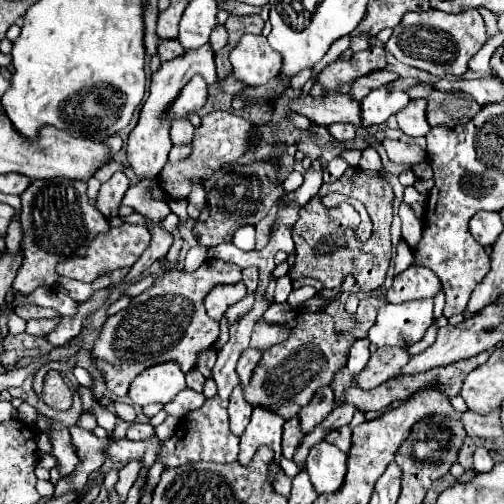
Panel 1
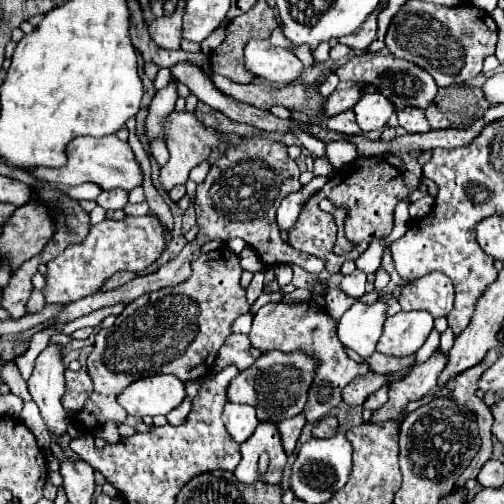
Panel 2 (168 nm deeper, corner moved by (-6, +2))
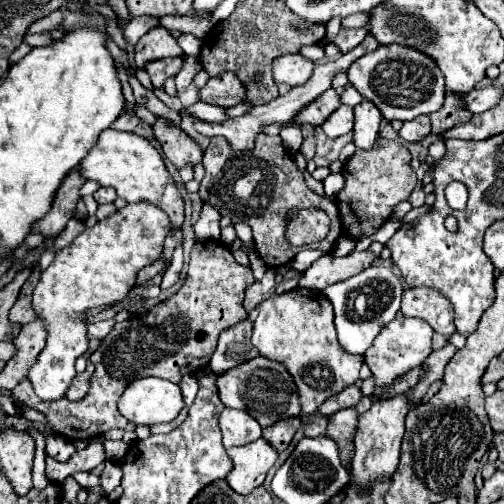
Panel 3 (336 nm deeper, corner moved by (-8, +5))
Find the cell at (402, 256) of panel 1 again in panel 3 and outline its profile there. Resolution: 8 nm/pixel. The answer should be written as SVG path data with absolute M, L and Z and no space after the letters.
M370 266L362 274L348 278L344 282L332 284L324 290L326 298L334 306L336 314L336 330L338 330L338 342L346 352L352 354L364 354L374 338L380 334L380 330L394 320L396 312L400 310L400 296L402 296L402 280L394 276L388 268L384 266Z

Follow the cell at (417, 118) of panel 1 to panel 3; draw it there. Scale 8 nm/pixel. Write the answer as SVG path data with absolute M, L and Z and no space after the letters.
M424 114L418 116L418 118L414 118L414 120L404 122L402 128L400 128L400 136L404 140L410 140L410 142L416 142L416 140L428 136L428 134L430 134L430 120Z

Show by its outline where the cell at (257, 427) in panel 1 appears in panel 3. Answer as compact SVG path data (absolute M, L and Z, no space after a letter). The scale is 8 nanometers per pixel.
M258 438L244 446L228 448L228 456L232 458L234 468L226 476L226 480L232 490L240 494L248 494L256 486L262 486L268 470L278 460L276 448L272 448L264 438Z

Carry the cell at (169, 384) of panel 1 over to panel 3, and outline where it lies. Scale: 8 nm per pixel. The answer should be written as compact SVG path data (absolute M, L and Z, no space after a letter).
M140 378L128 384L118 410L134 424L158 424L174 420L184 408L182 390L162 378Z

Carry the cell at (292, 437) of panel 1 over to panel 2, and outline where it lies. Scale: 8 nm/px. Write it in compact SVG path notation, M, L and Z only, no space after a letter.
M302 413L292 417L292 419L286 419L286 421L278 423L278 433L280 433L280 439L282 439L282 447L284 447L284 451L288 455L292 455L294 445L296 445L298 437L300 437L300 431L302 431L304 423L306 423L306 419L304 419Z

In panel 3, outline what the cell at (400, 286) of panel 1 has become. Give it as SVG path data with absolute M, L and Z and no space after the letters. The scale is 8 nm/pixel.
M420 286L420 288L404 290L402 314L426 320L436 332L444 336L450 336L456 330L452 302L448 302L448 298L436 288Z

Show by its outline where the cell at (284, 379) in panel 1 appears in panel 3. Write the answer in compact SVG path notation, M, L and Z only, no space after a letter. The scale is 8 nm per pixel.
M264 356L252 358L252 360L244 362L242 366L236 366L232 370L220 374L216 386L220 390L220 400L224 402L224 406L246 410L250 416L254 416L258 420L258 424L262 428L272 426L274 422L282 420L284 416L290 418L290 416L298 416L302 412L294 378L286 370L286 366L282 362L274 362Z

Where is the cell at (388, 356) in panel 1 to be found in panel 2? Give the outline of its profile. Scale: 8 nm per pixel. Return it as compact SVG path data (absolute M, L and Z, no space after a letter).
M366 373L364 377L356 377L350 385L344 387L342 401L346 405L362 405L368 399L368 395L372 395L382 385L386 385L386 375Z

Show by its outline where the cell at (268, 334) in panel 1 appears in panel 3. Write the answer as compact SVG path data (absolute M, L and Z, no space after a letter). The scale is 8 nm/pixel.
M306 288L274 294L260 304L260 314L252 330L252 344L260 350L260 356L288 366L288 372L292 372L300 392L302 412L308 416L316 414L330 396L342 392L350 384L356 384L364 362L362 356L354 356L340 348L330 300L322 292Z

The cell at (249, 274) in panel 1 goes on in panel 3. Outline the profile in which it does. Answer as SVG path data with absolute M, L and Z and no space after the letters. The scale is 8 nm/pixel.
M254 282L248 290L246 290L246 300L244 300L244 308L250 312L254 306L258 306L264 300L264 294L260 290L260 282Z

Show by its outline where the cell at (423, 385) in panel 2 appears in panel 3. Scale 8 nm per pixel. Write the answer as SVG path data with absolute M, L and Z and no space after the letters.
M404 394L392 396L388 400L376 400L372 408L358 418L358 428L356 428L356 438L354 438L354 478L358 486L370 486L372 482L380 480L382 476L392 476L400 458L400 444L404 436L404 420L406 414L414 408L410 398Z

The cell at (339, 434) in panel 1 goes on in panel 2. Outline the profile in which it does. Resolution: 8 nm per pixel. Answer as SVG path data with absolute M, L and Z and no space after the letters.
M326 415L326 417L312 429L312 435L326 439L326 437L332 437L336 431L338 431L338 419L336 419L334 415Z

